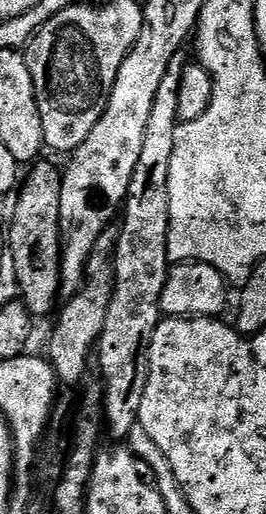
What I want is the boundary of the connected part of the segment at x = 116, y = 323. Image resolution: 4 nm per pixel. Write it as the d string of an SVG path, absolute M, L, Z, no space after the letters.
M181 50L175 53L172 60L169 61L168 71L164 75L164 80L160 81L159 92L156 93L156 100L153 102L151 116L148 117L147 132L144 133L143 150L139 156L139 163L136 164L135 172L132 175L132 181L129 182L128 193L126 194L126 202L122 206L122 214L124 219L122 221L121 229L118 229L118 241L114 249L114 292L112 293L112 301L108 305L108 317L104 317L104 329L98 338L98 346L96 348L96 365L102 370L102 379L106 382L104 386L104 423L112 434L118 438L118 441L126 441L132 427L138 423L138 414L140 413L140 401L144 401L144 389L146 388L146 373L148 370L148 356L150 353L150 342L156 333L158 324L163 318L162 314L162 294L164 293L164 285L166 279L170 276L170 268L172 266L170 258L168 257L167 249L167 234L170 232L170 208L168 198L168 174L171 169L171 159L173 146L175 145L175 129L178 126L177 102L179 101L180 81L183 79L184 69L189 66L190 57L187 55L187 50Z

